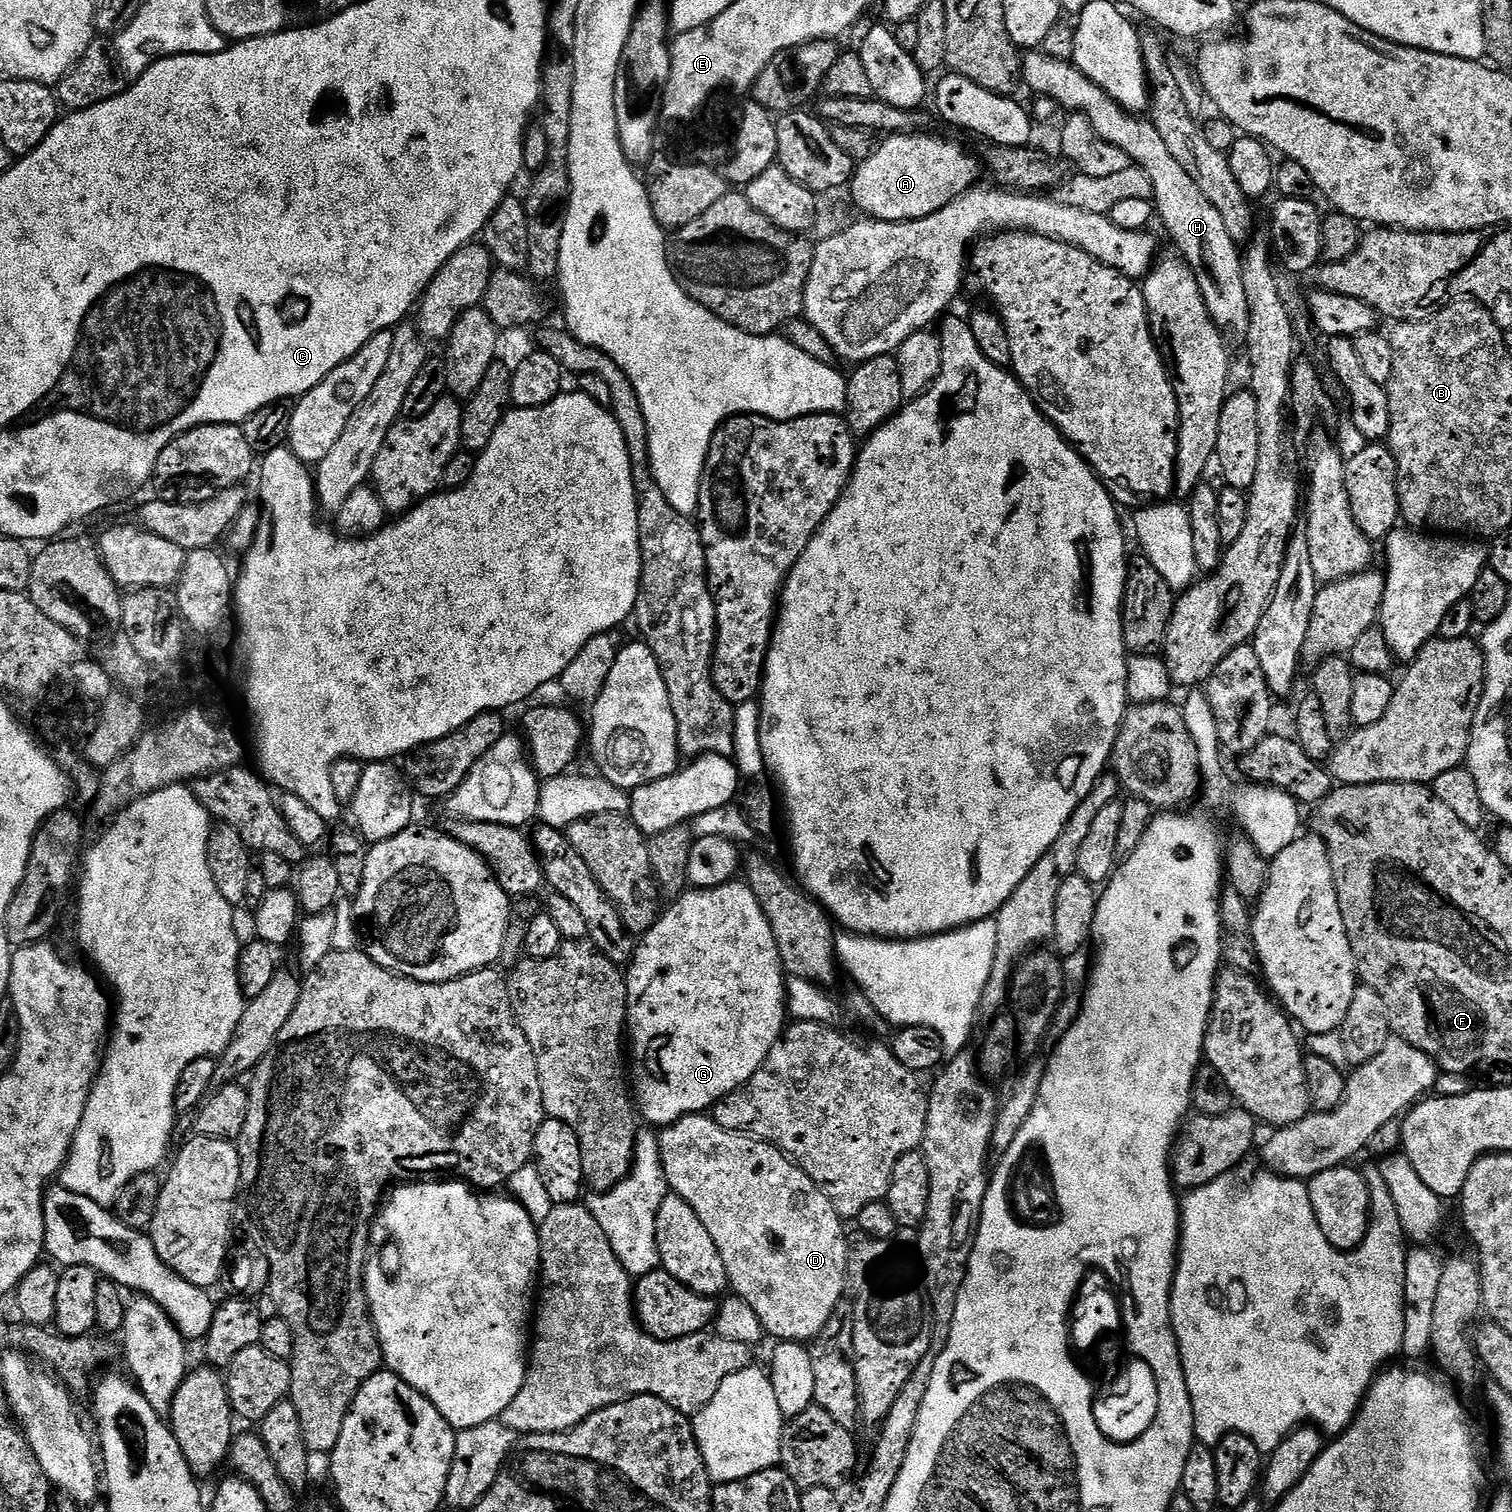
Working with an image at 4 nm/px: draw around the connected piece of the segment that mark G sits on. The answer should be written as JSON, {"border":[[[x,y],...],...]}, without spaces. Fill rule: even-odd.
{"border":[[[729,882],[717,888],[698,888],[683,893],[668,909],[663,909],[649,932],[643,933],[632,955],[632,963],[627,965],[628,982],[628,1022],[630,1033],[630,1056],[636,1059],[636,1076],[634,1072],[634,1104],[639,1115],[652,1124],[667,1126],[687,1116],[707,1113],[715,1109],[717,1102],[738,1090],[766,1062],[770,1050],[784,1034],[786,1027],[786,973],[784,963],[780,960],[774,930],[758,906],[758,898],[748,889],[747,883]]]}

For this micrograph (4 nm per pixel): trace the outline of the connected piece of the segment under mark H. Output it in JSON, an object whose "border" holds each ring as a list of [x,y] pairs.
{"border":[[[1028,50],[1023,53],[1022,80],[1023,83],[1024,80],[1028,83],[1030,91],[1037,92],[1035,94],[1037,97],[1052,100],[1061,109],[1068,108],[1069,113],[1081,112],[1083,116],[1090,118],[1094,130],[1098,130],[1101,138],[1118,146],[1127,154],[1129,161],[1140,167],[1150,178],[1155,215],[1164,223],[1164,228],[1172,235],[1173,242],[1180,247],[1179,255],[1196,273],[1196,281],[1200,284],[1204,301],[1210,310],[1210,318],[1218,326],[1220,333],[1233,345],[1235,345],[1234,343],[1243,345],[1248,338],[1250,310],[1246,306],[1246,290],[1242,290],[1242,270],[1240,269],[1242,252],[1241,249],[1236,249],[1239,248],[1238,241],[1232,237],[1230,230],[1226,230],[1226,222],[1222,222],[1222,214],[1218,214],[1218,210],[1214,210],[1214,206],[1210,206],[1210,198],[1206,198],[1206,194],[1202,194],[1202,190],[1198,188],[1198,182],[1194,182],[1194,178],[1190,178],[1190,174],[1182,168],[1182,162],[1178,162],[1178,158],[1174,158],[1174,154],[1170,154],[1169,147],[1162,140],[1162,134],[1152,124],[1151,119],[1140,114],[1126,112],[1121,104],[1114,102],[1114,98],[1110,98],[1110,94],[1106,94],[1106,90],[1102,90],[1102,86],[1098,86],[1088,78],[1080,68],[1072,63],[1071,59],[1059,60],[1045,50]]]}

